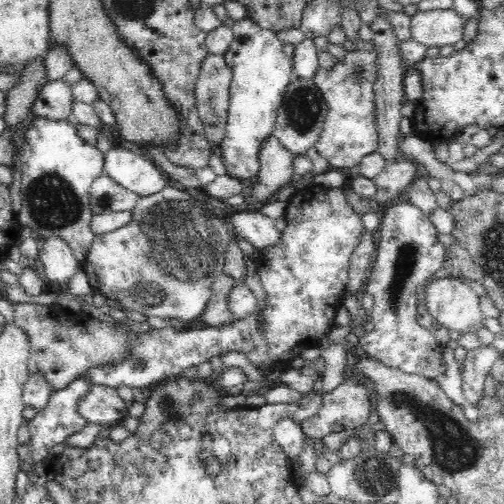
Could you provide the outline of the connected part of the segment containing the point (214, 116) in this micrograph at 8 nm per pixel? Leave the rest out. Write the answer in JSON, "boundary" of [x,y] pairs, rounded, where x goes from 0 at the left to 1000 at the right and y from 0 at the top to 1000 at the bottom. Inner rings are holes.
{"boundary":[[[413,107],[397,123],[397,147],[393,147],[383,187],[389,188],[389,214],[409,254],[407,268],[421,292],[435,290],[444,270],[452,230],[458,151],[460,141],[448,127],[444,109]]]}

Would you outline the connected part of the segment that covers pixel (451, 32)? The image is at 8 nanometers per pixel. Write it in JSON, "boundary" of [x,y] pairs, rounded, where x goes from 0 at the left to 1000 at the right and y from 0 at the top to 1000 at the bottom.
{"boundary":[[[897,18],[833,22],[815,32],[817,77],[843,93],[901,89],[921,75],[921,34]]]}

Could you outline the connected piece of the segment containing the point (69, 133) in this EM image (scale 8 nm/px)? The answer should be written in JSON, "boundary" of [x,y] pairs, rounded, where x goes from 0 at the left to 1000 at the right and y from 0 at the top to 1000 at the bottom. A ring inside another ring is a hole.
{"boundary":[[[60,232],[60,250],[52,266],[42,270],[38,317],[28,333],[40,337],[40,381],[44,383],[44,415],[34,421],[34,437],[42,448],[60,458],[79,478],[109,472],[127,476],[143,492],[145,508],[159,526],[171,520],[177,494],[190,464],[183,462],[181,369],[198,353],[204,339],[206,310],[190,288],[179,288],[171,276],[155,268],[151,246],[139,234],[121,240]]]}

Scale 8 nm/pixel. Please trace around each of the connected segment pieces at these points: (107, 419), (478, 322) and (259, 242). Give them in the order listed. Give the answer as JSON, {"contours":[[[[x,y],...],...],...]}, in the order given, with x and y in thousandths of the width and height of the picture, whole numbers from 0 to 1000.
{"contours":[[[[187,766],[173,784],[157,794],[157,819],[175,839],[204,841],[208,849],[222,849],[252,823],[250,798],[234,784],[230,770]]],[[[869,554],[841,571],[845,611],[875,649],[925,661],[958,647],[952,589],[923,554]]],[[[512,421],[460,425],[458,462],[468,476],[492,478],[508,498],[556,484],[560,460],[546,452],[540,433]]]]}

